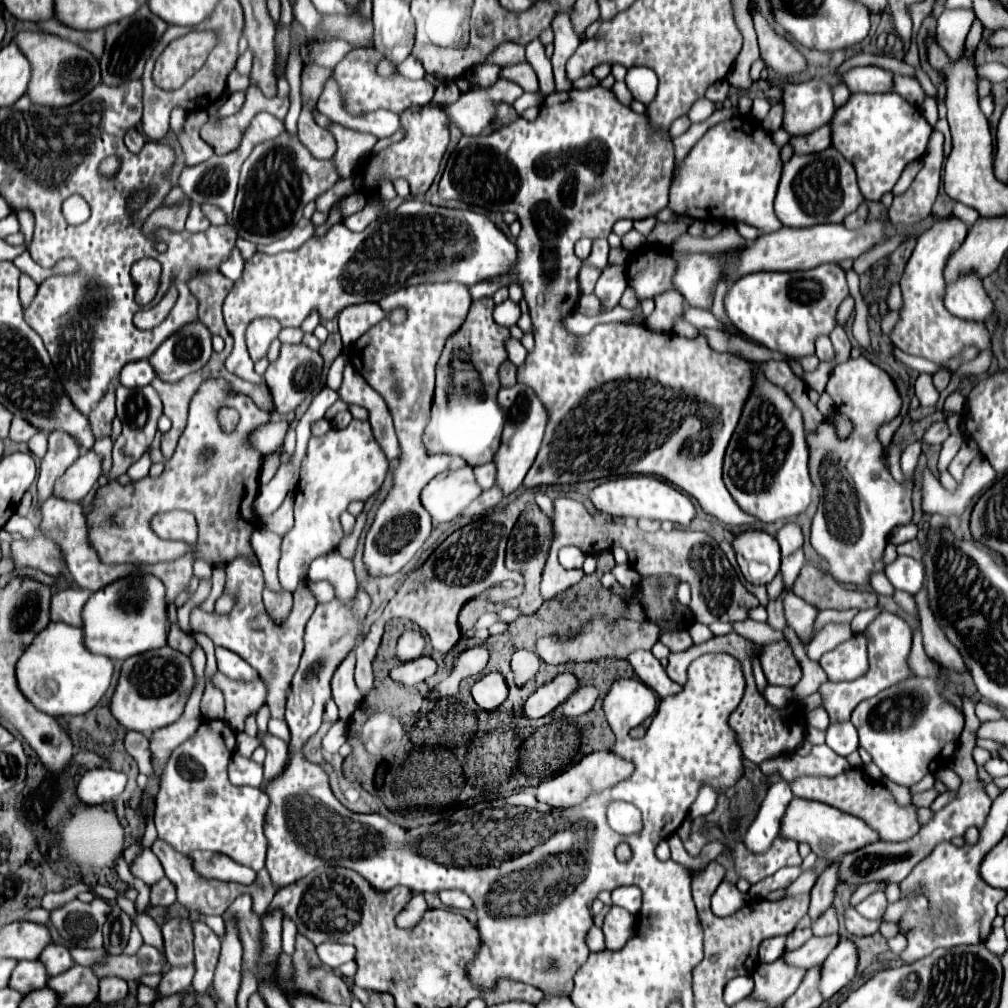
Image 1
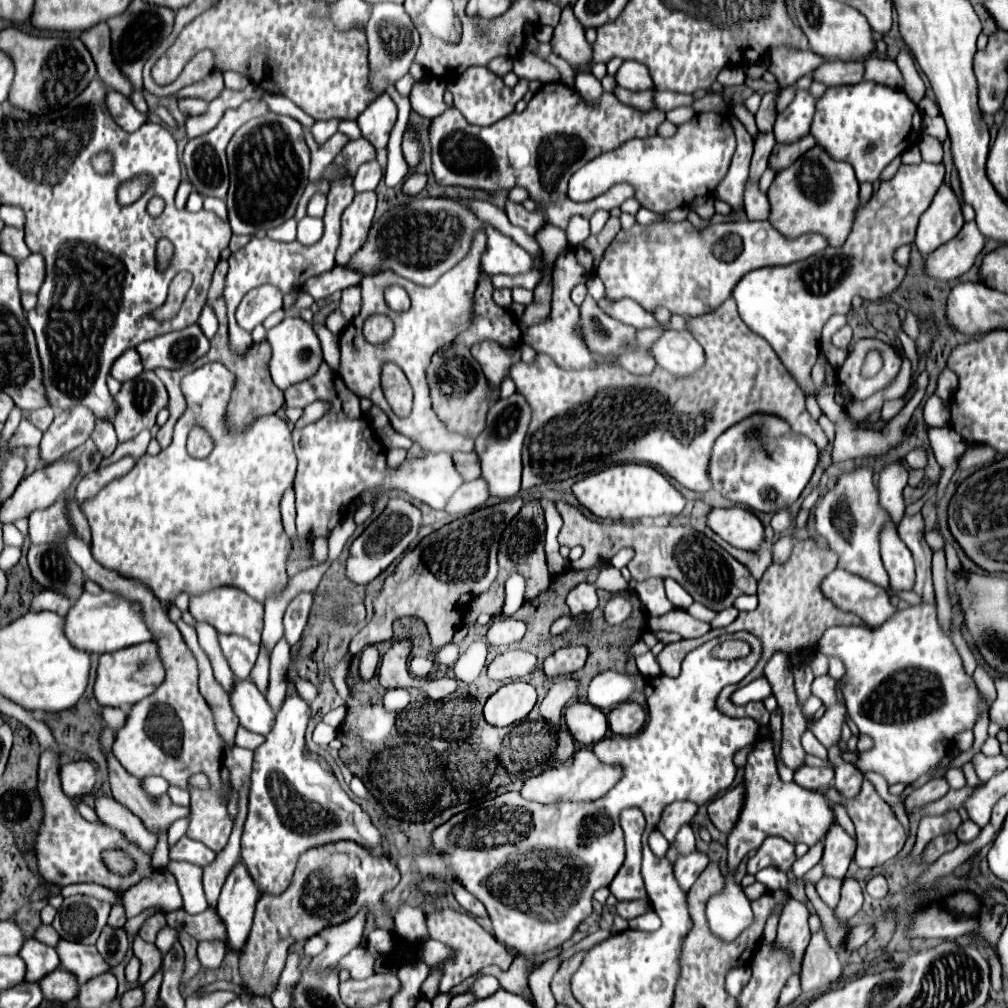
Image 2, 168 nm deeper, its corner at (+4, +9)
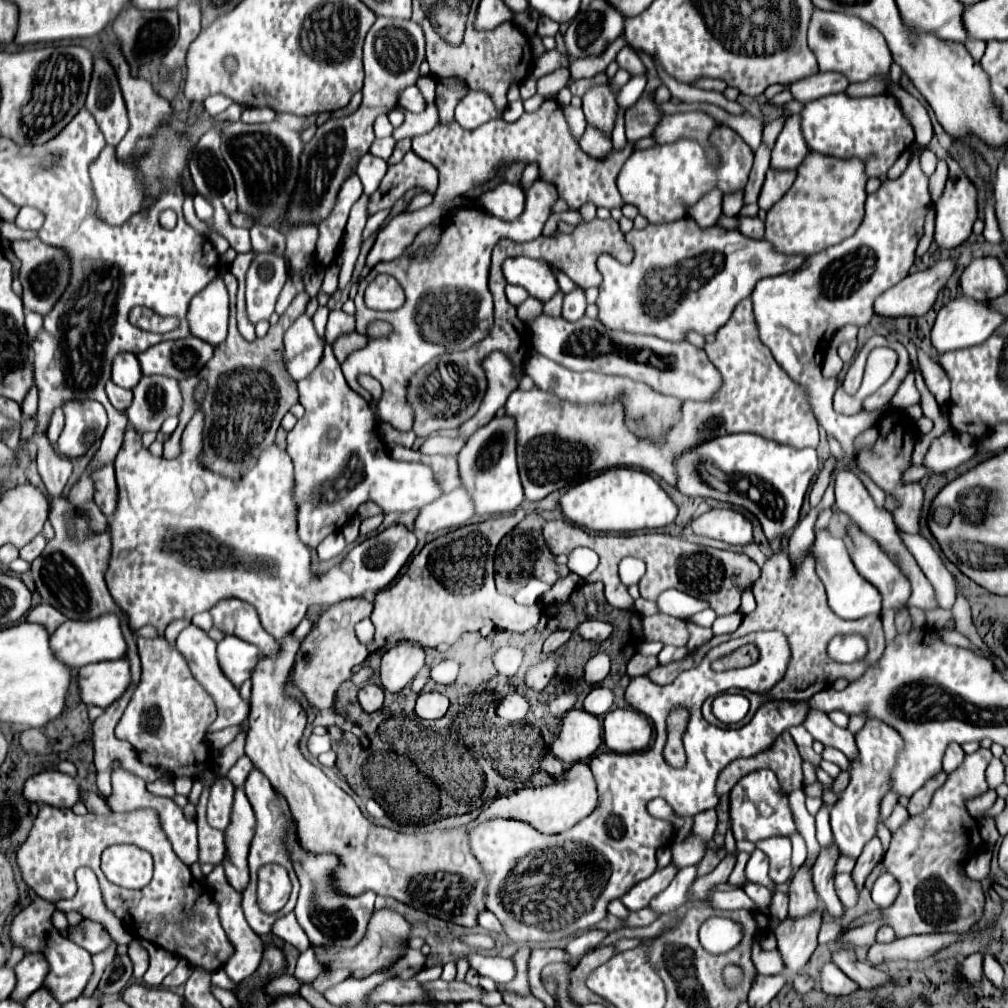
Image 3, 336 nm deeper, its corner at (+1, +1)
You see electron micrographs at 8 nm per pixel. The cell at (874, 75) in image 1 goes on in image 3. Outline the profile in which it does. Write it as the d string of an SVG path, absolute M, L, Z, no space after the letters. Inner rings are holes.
M819 71L811 77L805 77L803 81L791 83L789 91L791 91L793 99L797 99L801 103L809 103L809 101L815 101L825 95L843 93L847 89L847 85L849 85L849 81L841 73L821 73Z

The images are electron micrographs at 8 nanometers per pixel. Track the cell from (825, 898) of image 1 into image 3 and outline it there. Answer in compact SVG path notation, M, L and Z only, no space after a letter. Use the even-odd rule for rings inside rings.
M865 721L863 729L855 733L855 745L859 753L855 759L851 759L849 785L831 807L831 829L835 845L841 849L841 855L851 857L859 857L867 841L877 833L879 805L891 791L891 769L895 769L899 749L903 749L903 737L899 737L891 725L883 725L883 721Z

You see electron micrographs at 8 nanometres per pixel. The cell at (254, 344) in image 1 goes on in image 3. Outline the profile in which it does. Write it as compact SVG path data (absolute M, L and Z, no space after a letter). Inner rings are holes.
M257 253L247 271L247 315L251 323L269 319L287 279L287 265L281 255Z

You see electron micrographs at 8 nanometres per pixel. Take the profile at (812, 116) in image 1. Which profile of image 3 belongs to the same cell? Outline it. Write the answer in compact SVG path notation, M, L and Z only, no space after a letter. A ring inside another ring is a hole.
M799 115L787 117L783 131L777 137L777 143L771 151L771 167L779 171L797 169L797 165L805 159L809 147L801 135L801 121Z

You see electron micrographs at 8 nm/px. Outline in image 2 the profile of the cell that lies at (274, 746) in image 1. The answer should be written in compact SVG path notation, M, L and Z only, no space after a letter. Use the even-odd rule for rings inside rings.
M250 681L236 683L230 703L244 729L258 735L268 735L272 731L272 721L276 711L270 709L266 697L260 695L260 691Z

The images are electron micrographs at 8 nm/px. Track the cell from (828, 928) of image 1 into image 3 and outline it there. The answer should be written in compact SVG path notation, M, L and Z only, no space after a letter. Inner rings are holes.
M839 873L835 877L835 889L845 907L855 907L859 899L859 891L855 889L855 881L851 881L851 873Z

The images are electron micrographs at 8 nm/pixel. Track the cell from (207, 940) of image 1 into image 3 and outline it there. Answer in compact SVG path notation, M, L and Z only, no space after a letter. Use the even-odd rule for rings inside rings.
M217 865L217 867L207 875L207 883L211 885L215 899L219 901L219 919L221 919L221 925L223 925L223 929L227 931L229 939L231 939L233 945L235 945L235 953L233 953L233 957L227 961L227 965L223 966L223 969L229 979L231 979L235 985L239 985L243 979L251 977L251 975L255 973L257 965L261 963L263 943L261 943L261 937L255 935L255 933L249 929L249 925L247 925L247 921L245 921L245 915L243 915L243 909L241 909L241 893L229 885L229 881L227 881L225 871L223 871L221 865Z

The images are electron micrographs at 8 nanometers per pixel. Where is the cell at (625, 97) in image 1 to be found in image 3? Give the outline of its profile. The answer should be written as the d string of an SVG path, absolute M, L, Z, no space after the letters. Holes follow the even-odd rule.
M644 52L638 53L640 59L647 69L647 86L641 95L641 99L625 111L625 133L629 141L637 141L643 137L649 137L653 127L659 123L661 113L657 111L657 105L653 101L653 93L661 85L661 79L657 77L654 60Z

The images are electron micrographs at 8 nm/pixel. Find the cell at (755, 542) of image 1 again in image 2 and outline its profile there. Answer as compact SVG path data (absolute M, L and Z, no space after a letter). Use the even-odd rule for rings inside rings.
M742 507L712 509L708 513L708 527L712 527L712 531L716 531L732 547L748 553L758 553L764 543L762 521Z

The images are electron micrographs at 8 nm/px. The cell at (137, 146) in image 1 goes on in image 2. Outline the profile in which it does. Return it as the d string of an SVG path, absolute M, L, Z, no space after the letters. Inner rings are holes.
M110 89L108 97L106 97L106 105L108 105L108 111L114 117L114 121L128 133L138 131L146 123L146 115L136 111L134 105L130 103L130 99L124 97L122 93L116 93Z

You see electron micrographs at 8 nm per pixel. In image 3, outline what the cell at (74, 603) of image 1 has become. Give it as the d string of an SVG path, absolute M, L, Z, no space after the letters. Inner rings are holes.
M41 603L29 611L27 621L39 623L47 629L47 633L53 633L63 621L67 621L67 617L63 613L59 613L55 607L51 607L49 603Z

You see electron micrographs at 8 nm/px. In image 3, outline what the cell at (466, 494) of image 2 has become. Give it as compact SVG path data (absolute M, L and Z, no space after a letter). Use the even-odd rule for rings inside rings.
M455 489L447 495L441 495L439 501L419 509L419 515L413 523L413 531L435 533L441 529L457 529L467 525L473 519L473 505L465 489Z

